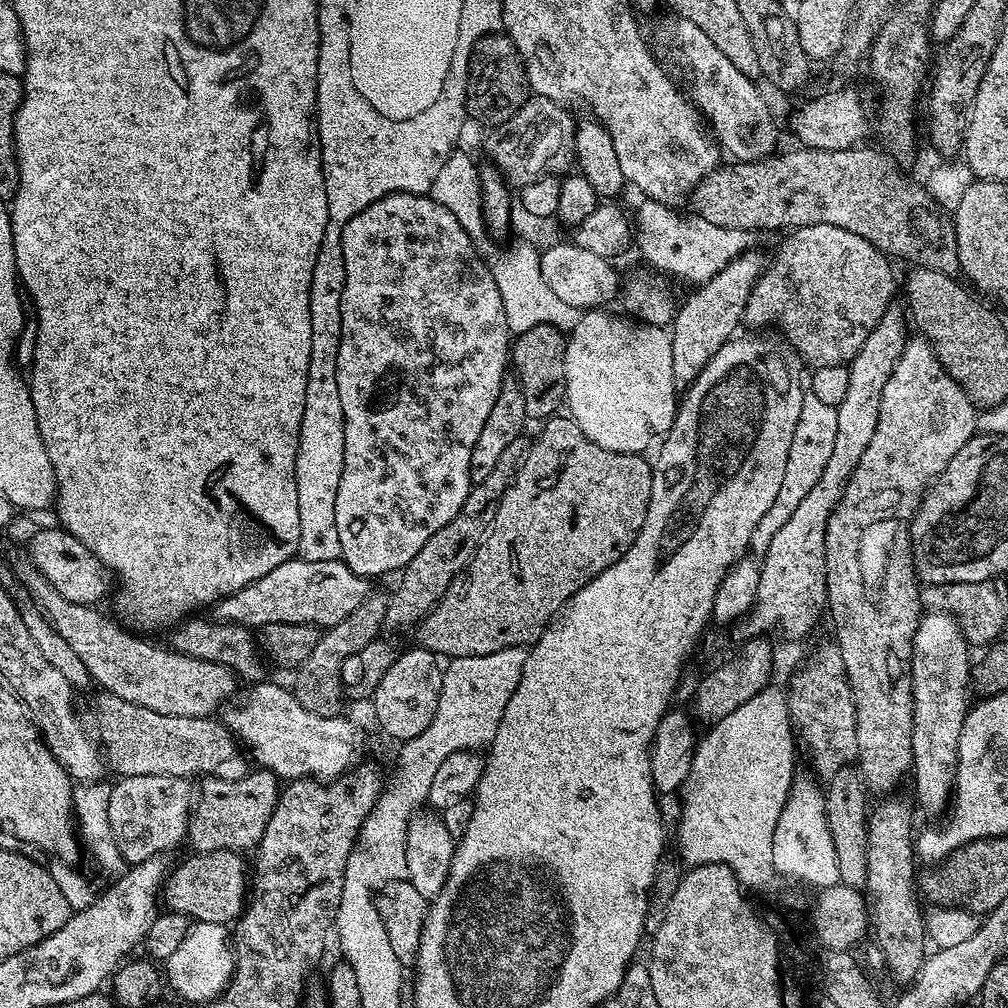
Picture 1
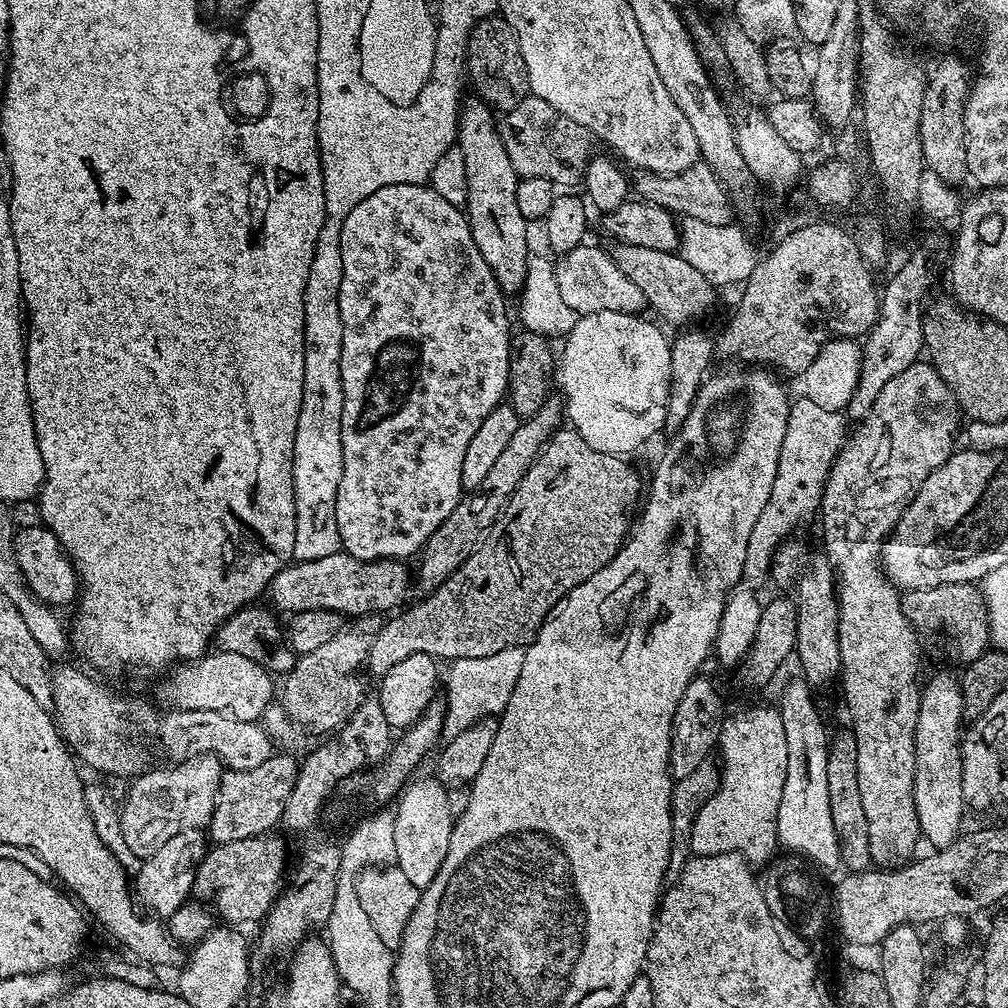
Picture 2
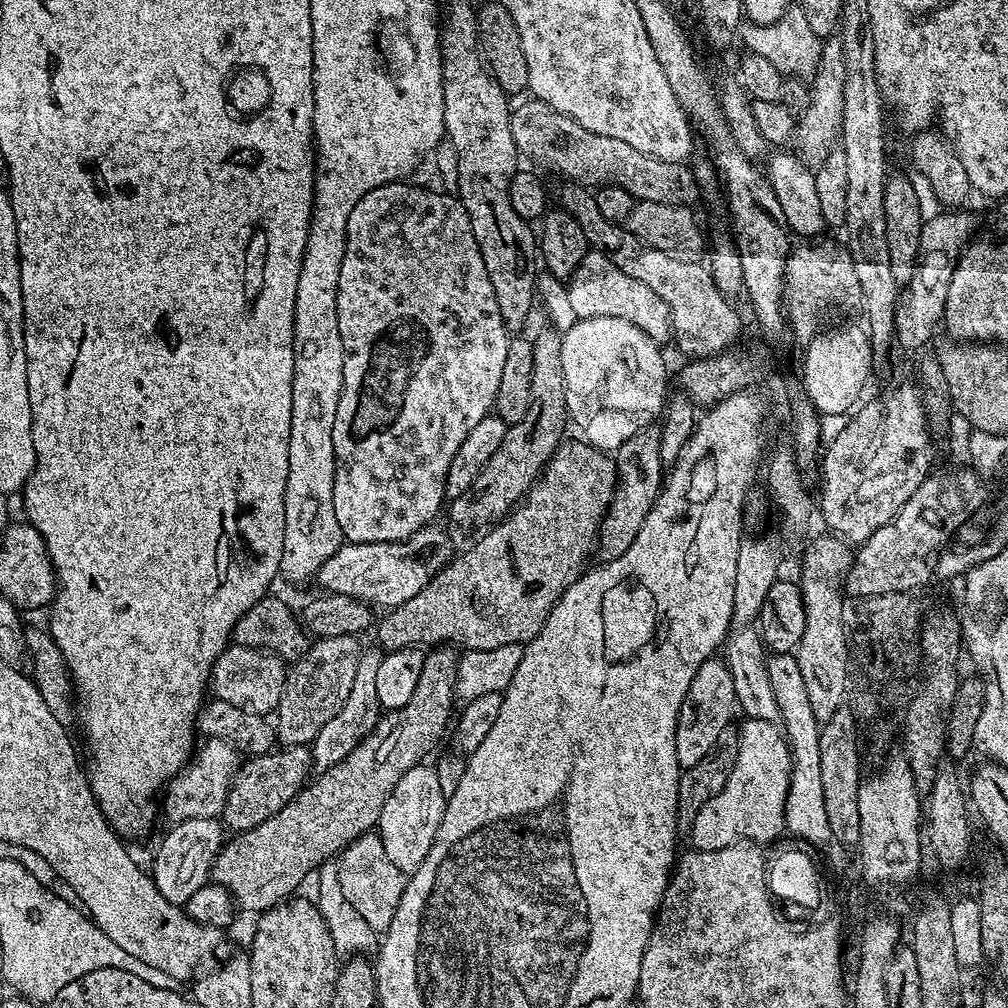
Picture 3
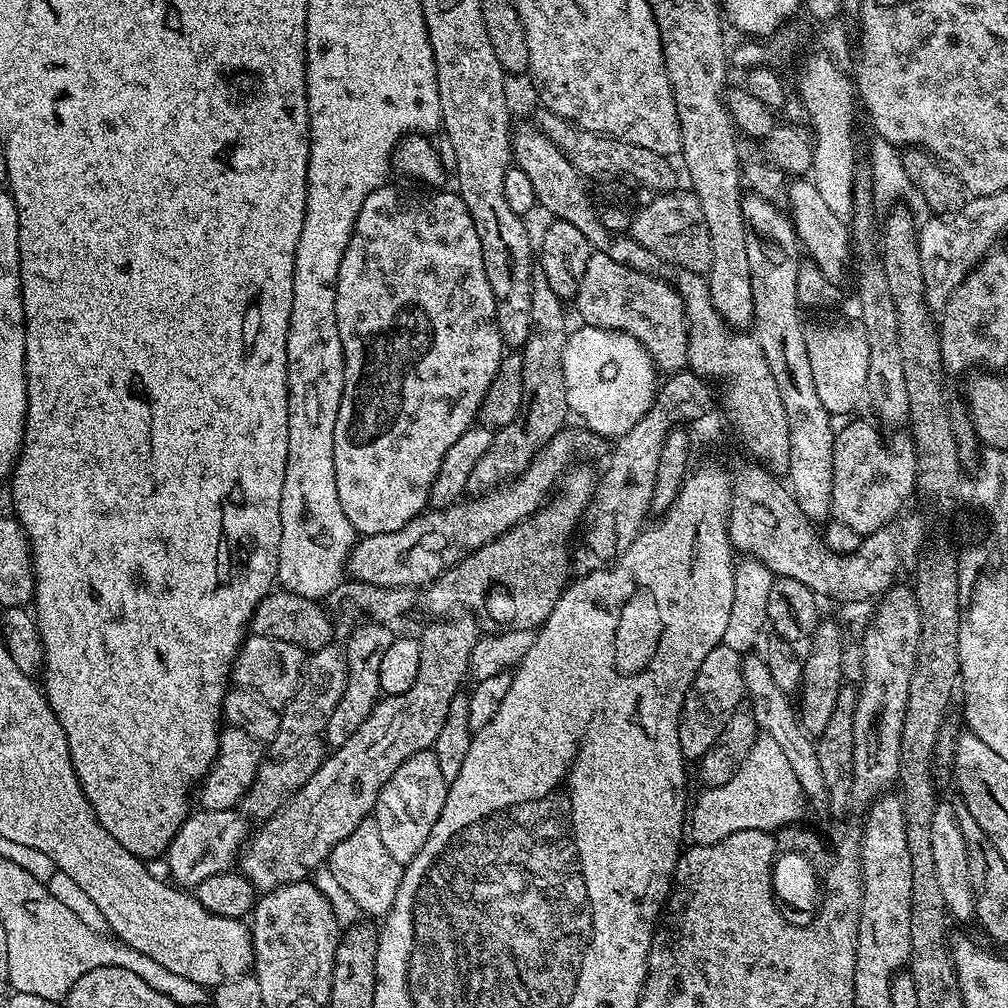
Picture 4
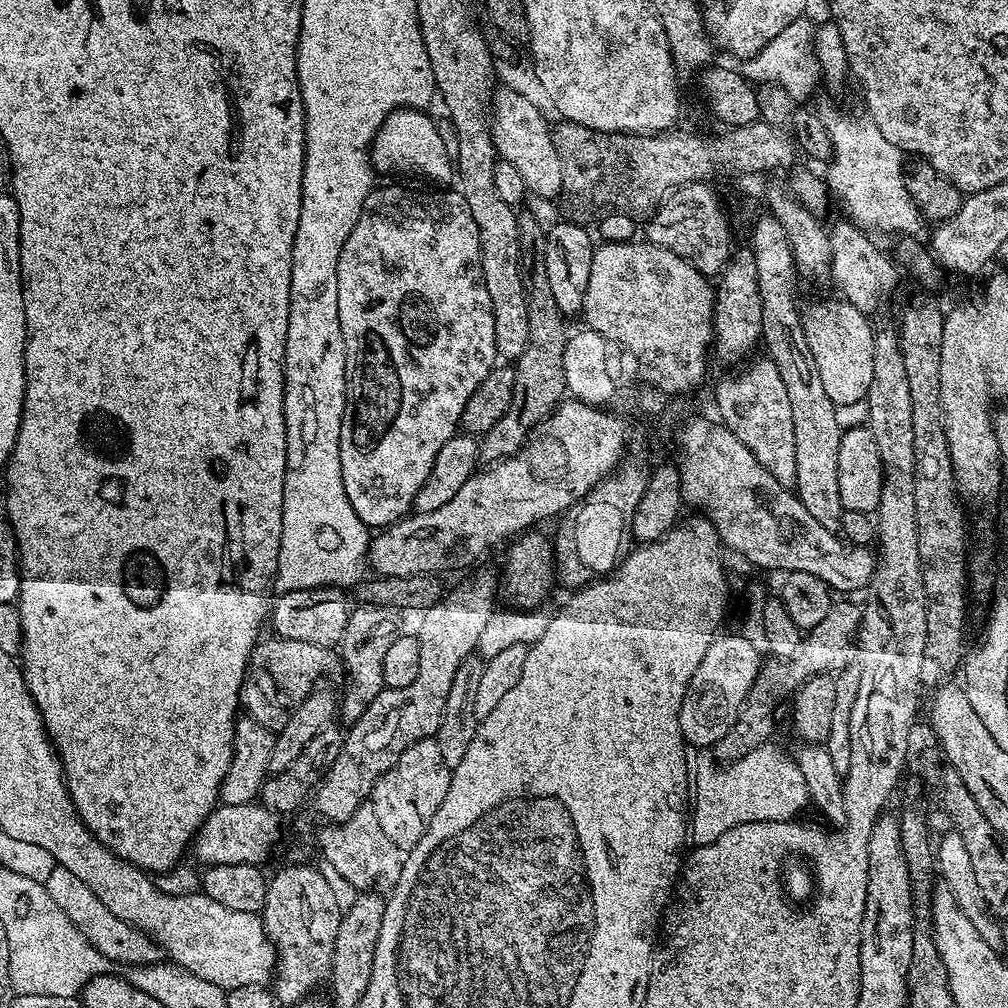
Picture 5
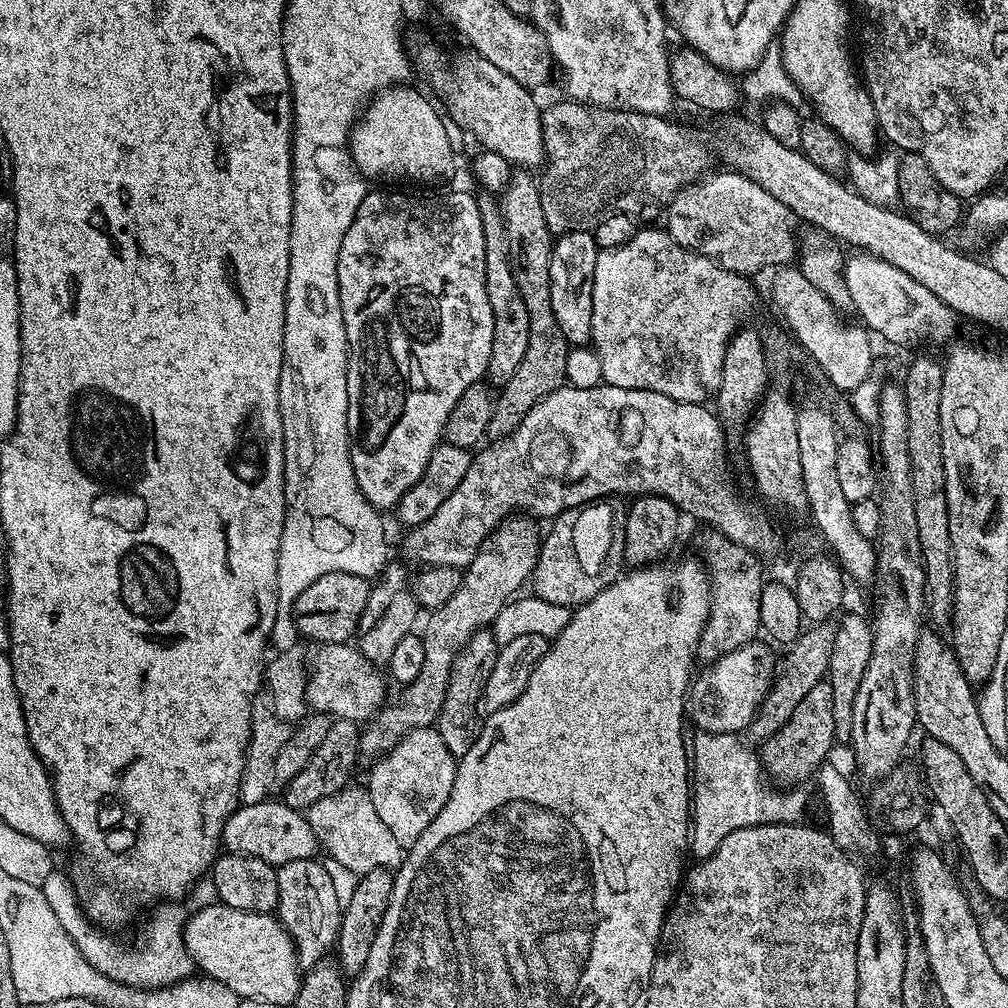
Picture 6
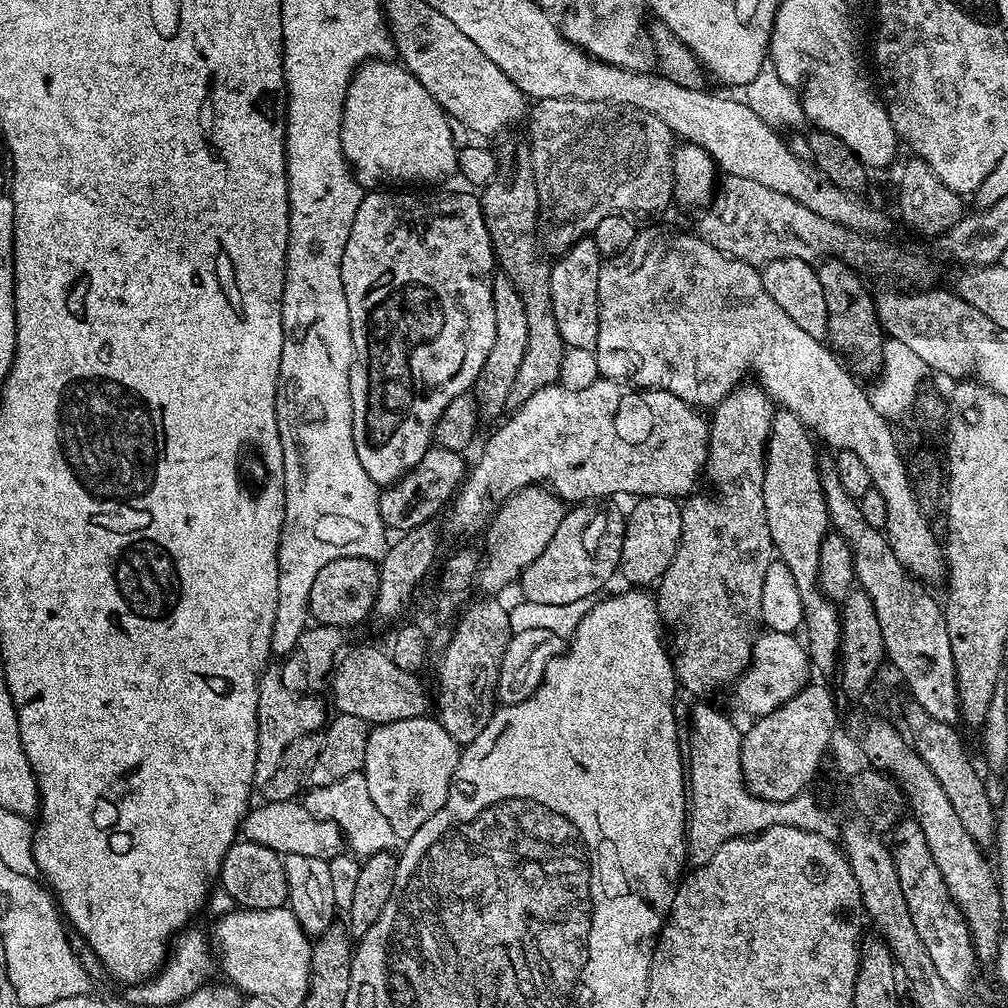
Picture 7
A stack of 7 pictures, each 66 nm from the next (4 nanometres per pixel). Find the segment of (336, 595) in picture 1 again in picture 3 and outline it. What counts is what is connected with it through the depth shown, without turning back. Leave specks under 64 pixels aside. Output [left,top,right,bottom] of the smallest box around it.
[315,526,454,610]

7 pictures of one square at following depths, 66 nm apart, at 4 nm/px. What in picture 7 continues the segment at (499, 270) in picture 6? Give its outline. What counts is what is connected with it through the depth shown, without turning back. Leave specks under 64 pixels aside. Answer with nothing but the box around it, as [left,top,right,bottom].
[474,274,526,417]

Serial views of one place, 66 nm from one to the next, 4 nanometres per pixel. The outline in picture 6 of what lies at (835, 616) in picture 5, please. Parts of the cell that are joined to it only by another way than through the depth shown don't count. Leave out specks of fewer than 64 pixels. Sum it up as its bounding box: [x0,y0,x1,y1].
[746,621,837,742]

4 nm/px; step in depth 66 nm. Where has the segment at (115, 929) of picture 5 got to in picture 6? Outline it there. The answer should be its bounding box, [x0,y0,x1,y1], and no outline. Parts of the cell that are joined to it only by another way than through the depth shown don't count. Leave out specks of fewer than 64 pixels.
[41,868,194,990]

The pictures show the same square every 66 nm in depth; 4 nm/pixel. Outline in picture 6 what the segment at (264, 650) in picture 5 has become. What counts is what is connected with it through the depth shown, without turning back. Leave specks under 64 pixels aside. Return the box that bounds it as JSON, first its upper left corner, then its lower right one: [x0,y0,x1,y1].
[305,642,389,720]

